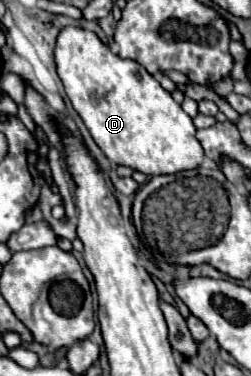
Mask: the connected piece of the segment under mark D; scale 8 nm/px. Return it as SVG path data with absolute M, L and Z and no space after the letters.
M65 27L57 37L55 63L73 109L79 113L91 137L109 161L117 165L127 165L133 171L141 171L145 175L177 173L185 169L195 169L203 163L205 153L195 137L195 125L191 117L181 109L179 103L173 101L171 93L165 91L145 67L141 67L133 59L113 55L111 49L93 31L87 31L83 27Z

